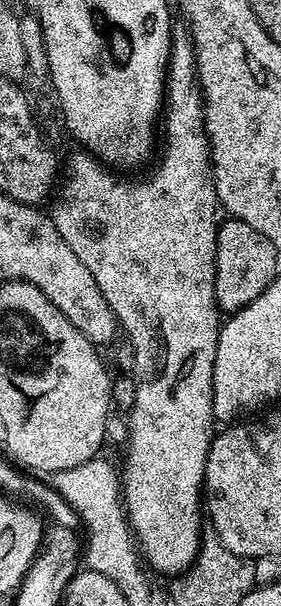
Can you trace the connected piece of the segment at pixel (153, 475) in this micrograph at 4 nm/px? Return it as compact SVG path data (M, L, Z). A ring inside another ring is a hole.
M188 36L173 37L172 51L168 57L168 81L166 83L166 113L162 118L162 150L160 166L156 166L145 178L119 178L119 173L105 166L99 158L93 158L87 152L72 154L68 158L68 167L62 170L62 185L55 191L56 203L50 209L50 217L54 228L58 228L58 236L70 244L70 252L86 264L90 276L94 276L94 284L102 292L106 304L110 304L116 313L116 321L122 327L123 333L136 349L136 364L134 381L137 386L137 396L134 399L128 418L128 455L124 458L122 467L122 505L129 527L134 531L134 538L142 547L142 558L149 562L160 574L180 576L196 561L196 553L202 545L200 534L200 514L202 518L202 487L204 485L204 469L206 456L214 437L214 419L212 417L212 381L214 380L214 356L216 341L222 325L222 311L216 305L216 231L218 229L218 199L216 196L216 179L212 176L212 153L208 147L208 137L204 135L204 95L200 92L200 82L196 79L196 53L192 48L192 39Z

